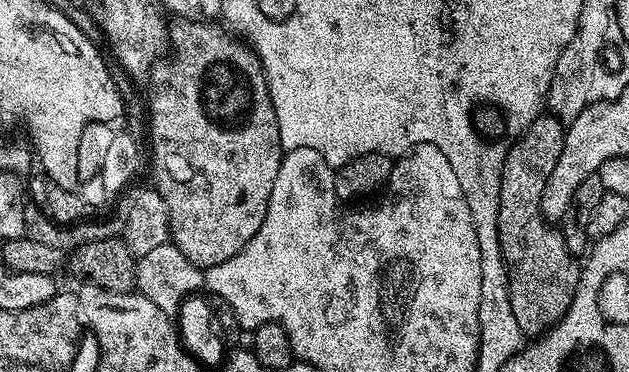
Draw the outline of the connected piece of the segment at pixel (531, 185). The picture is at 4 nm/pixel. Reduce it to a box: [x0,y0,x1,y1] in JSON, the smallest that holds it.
[499,114,582,338]

